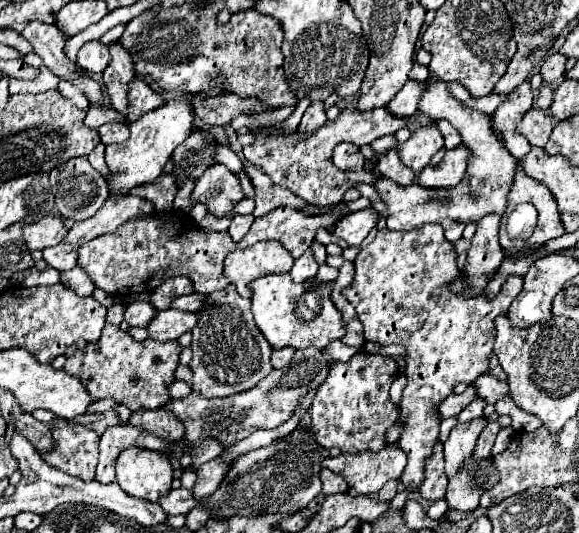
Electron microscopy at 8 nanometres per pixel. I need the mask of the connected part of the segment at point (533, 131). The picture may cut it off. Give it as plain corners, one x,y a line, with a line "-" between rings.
529,109
521,121
517,123
515,131
523,137
527,137
527,141
535,147
545,147
547,139
549,139
549,133
553,129
553,121
551,121
551,115
541,111
541,109

